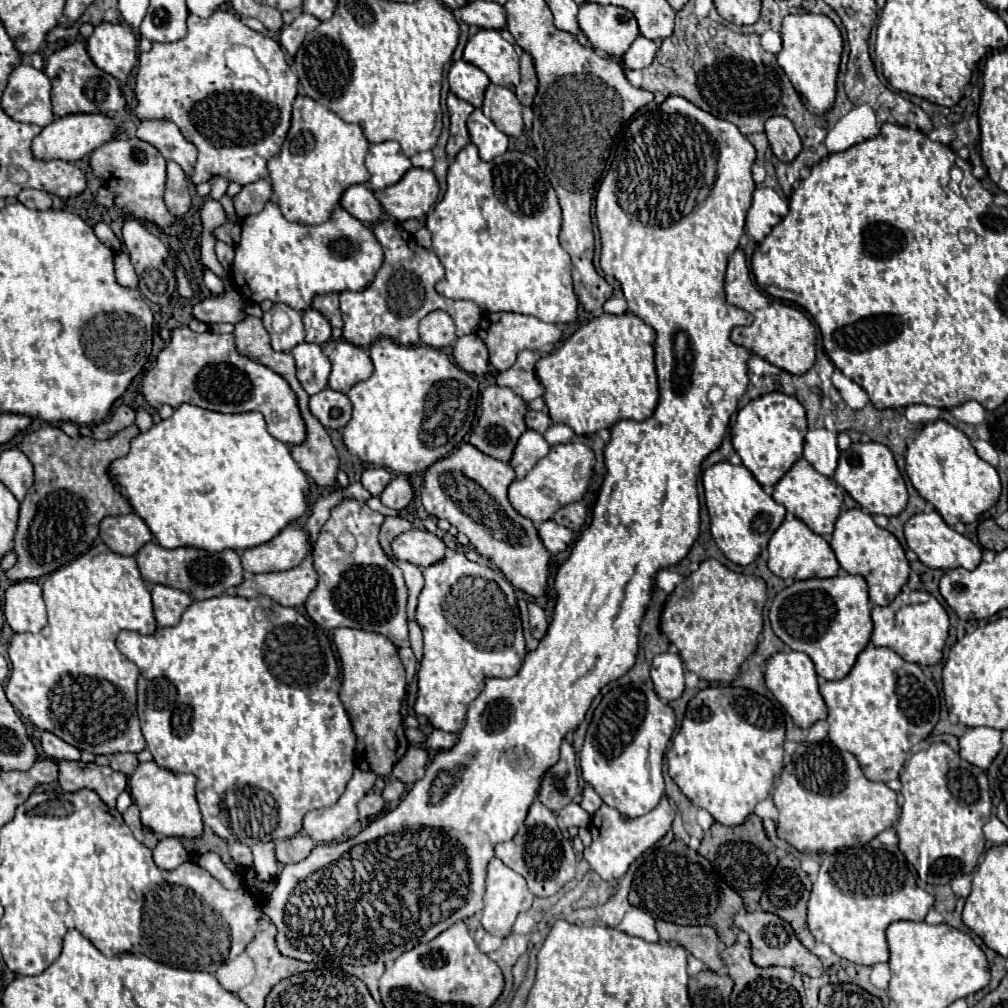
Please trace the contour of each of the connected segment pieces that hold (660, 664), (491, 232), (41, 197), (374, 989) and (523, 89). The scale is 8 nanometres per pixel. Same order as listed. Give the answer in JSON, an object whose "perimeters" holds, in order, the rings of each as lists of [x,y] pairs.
{"perimeters":[[[[661,653],[653,659],[651,665],[651,679],[655,685],[655,693],[663,701],[679,699],[685,683],[683,683],[683,661],[679,655]]],[[[469,143],[449,165],[447,191],[427,217],[433,235],[433,251],[445,267],[445,277],[435,289],[449,299],[469,299],[483,311],[513,311],[533,315],[545,323],[577,321],[577,297],[571,285],[571,257],[559,245],[561,205],[547,175],[529,153],[507,151],[493,161],[481,161],[477,147]]],[[[23,189],[17,195],[17,201],[29,209],[49,209],[53,203],[51,195],[47,191],[39,191],[39,189]]],[[[375,963],[375,965],[367,965],[367,967],[355,967],[352,965],[343,965],[342,970],[344,973],[355,975],[363,981],[368,990],[370,991],[373,999],[381,1005],[381,996],[378,990],[378,981],[385,971],[383,963]]],[[[523,53],[521,55],[521,83],[515,89],[517,97],[523,105],[531,105],[533,97],[537,93],[537,75],[535,75],[535,67],[533,67],[533,59],[531,55]]]]}

